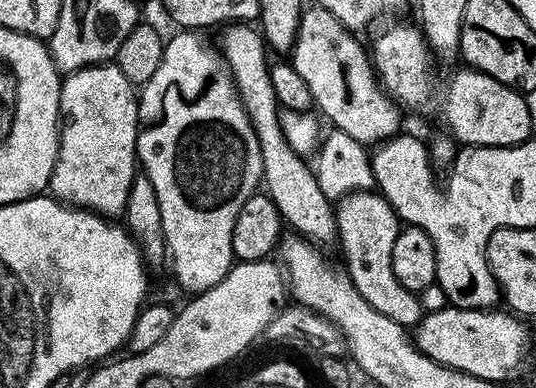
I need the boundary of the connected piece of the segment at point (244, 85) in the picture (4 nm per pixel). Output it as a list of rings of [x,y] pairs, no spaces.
[[[235,22],[223,29],[220,51],[222,59],[230,67],[234,76],[234,84],[242,95],[242,104],[250,116],[252,126],[256,130],[256,138],[260,142],[262,154],[262,179],[264,192],[272,198],[283,221],[290,224],[297,235],[305,236],[315,246],[334,244],[338,238],[338,218],[332,201],[320,190],[315,176],[315,169],[305,164],[303,157],[288,146],[286,135],[282,129],[280,105],[276,90],[272,88],[270,77],[271,61],[266,60],[268,48],[261,33],[244,22]]]

